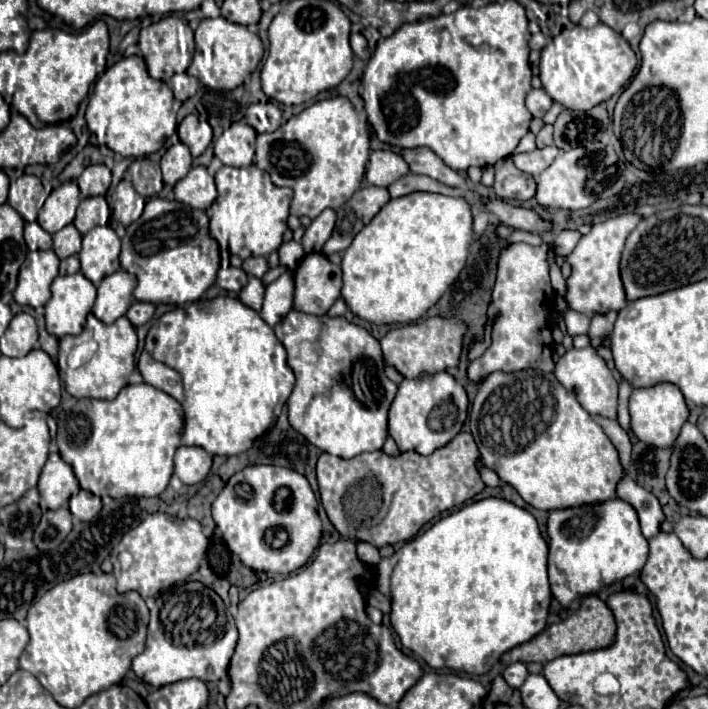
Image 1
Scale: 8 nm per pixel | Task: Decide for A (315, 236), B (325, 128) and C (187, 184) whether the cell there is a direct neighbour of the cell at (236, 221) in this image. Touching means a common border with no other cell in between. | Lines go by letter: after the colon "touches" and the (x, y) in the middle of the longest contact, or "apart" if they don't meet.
A: apart
B: touches (277, 185)
C: touches (217, 192)

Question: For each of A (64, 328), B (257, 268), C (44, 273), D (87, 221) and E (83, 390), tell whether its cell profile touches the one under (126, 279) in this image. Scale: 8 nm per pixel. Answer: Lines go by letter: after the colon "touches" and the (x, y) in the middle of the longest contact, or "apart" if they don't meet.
A: touches (95, 299)
B: apart
C: apart
D: apart
E: touches (103, 321)

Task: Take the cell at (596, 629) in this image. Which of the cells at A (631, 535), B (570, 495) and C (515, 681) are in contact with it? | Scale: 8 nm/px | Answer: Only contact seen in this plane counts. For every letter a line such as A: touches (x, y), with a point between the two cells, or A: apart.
A: touches (586, 595)
B: apart
C: touches (516, 661)

